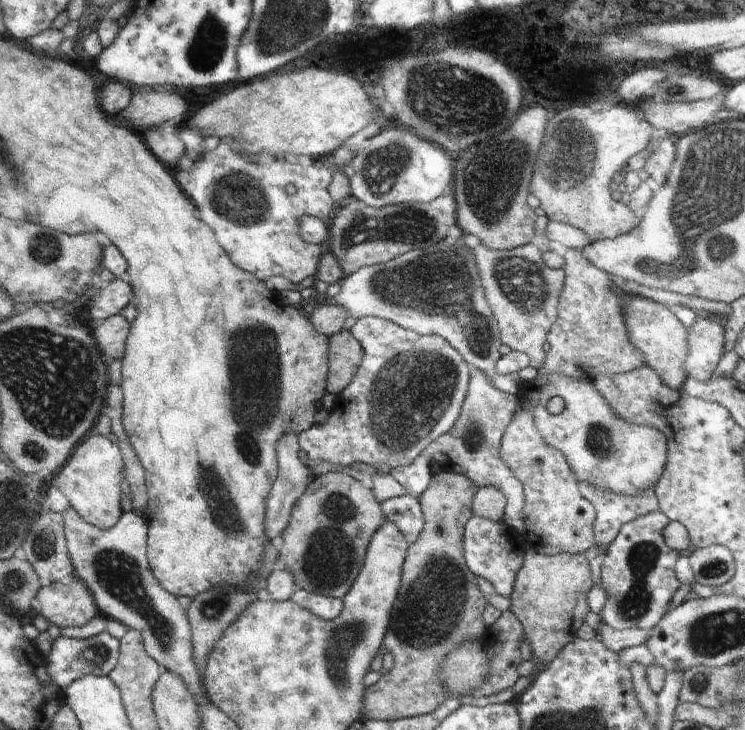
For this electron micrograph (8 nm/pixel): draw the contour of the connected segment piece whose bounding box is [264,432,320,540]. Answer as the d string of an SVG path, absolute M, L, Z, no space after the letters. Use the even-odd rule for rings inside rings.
M288 432L288 434L284 434L284 438L280 438L279 446L277 447L279 454L279 474L266 500L266 520L264 522L264 528L270 540L284 534L288 525L291 524L291 513L295 505L298 504L303 494L307 492L312 481L315 481L316 477L320 475L311 468L311 465L306 461L301 451L299 435L294 434L294 432Z

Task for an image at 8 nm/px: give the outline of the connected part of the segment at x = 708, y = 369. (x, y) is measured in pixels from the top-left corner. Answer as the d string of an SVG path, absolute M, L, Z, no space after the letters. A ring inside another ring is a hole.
M699 316L696 324L687 330L690 334L688 375L700 382L708 380L718 368L726 349L726 331L723 320Z

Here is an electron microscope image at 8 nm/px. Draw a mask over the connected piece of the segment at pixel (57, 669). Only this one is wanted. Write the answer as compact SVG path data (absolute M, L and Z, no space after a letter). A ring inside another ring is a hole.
M108 631L88 639L61 636L56 639L52 656L48 657L49 672L52 678L56 678L56 684L64 689L70 688L76 680L82 680L84 676L110 677L120 664L122 645L121 640Z

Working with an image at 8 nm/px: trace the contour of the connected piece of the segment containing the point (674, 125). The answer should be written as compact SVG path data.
M722 96L694 102L656 102L647 100L637 105L644 113L644 118L656 126L659 133L684 136L703 124L712 123L712 118L724 109Z

